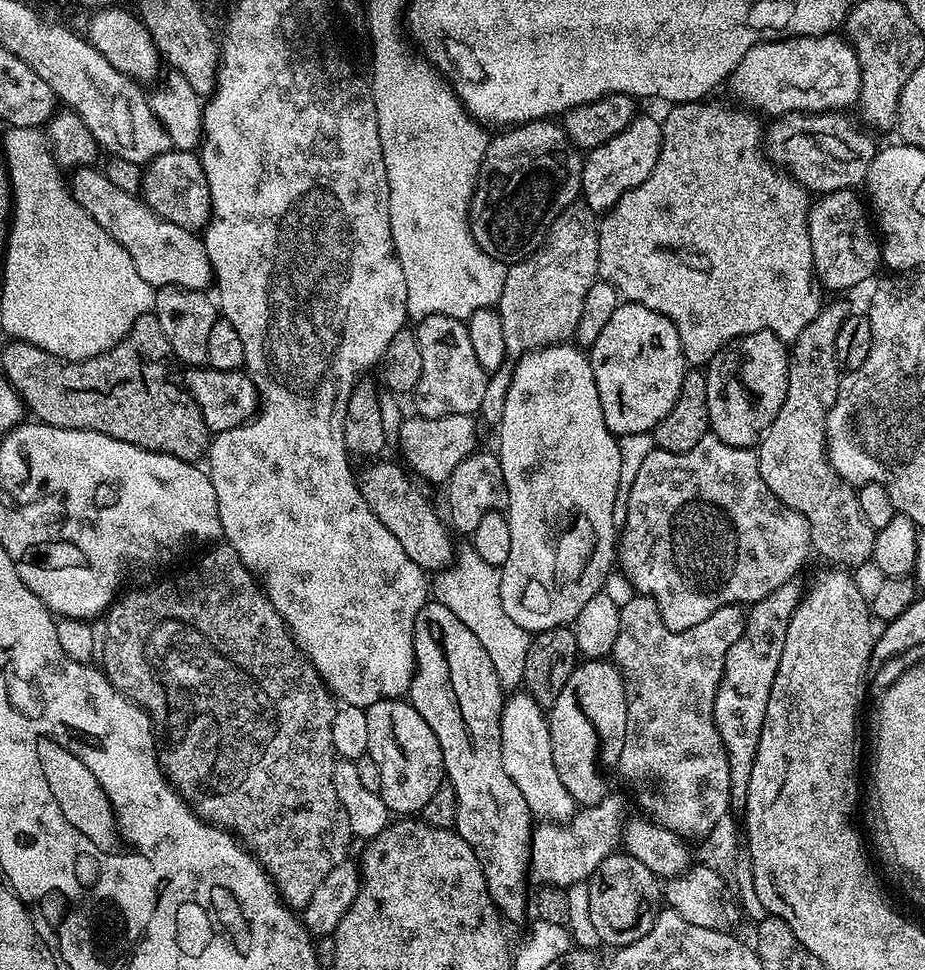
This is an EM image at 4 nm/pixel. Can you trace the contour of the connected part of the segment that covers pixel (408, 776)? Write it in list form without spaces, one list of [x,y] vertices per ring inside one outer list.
[[[404,698],[374,702],[366,710],[366,723],[369,734],[367,755],[372,757],[372,761],[378,766],[378,774],[382,776],[382,786],[379,790],[382,802],[388,807],[389,813],[399,814],[404,818],[423,813],[426,802],[434,798],[434,790],[440,788],[446,776],[442,750],[438,746],[434,730],[430,730],[426,718],[422,718],[422,714],[418,714],[412,703]]]

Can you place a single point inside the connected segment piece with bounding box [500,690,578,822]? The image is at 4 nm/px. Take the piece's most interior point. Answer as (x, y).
(525, 730)

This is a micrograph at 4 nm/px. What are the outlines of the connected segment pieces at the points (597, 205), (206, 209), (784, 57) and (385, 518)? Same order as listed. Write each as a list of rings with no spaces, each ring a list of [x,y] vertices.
[[[640,114],[630,122],[630,126],[626,126],[626,130],[614,134],[610,142],[591,149],[584,156],[584,173],[580,179],[583,203],[593,212],[603,214],[616,205],[622,194],[646,182],[660,157],[661,139],[661,121]]]
[[[169,150],[154,158],[144,168],[142,199],[166,222],[182,226],[182,230],[200,234],[212,216],[212,195],[206,182],[204,167],[195,151]]]
[[[836,34],[789,36],[755,44],[744,55],[730,77],[732,92],[740,99],[737,101],[743,102],[749,109],[759,110],[761,113],[769,112],[770,115],[776,116],[772,118],[780,118],[785,114],[800,114],[796,112],[828,112],[831,108],[848,108],[851,104],[853,107],[860,99],[860,63],[851,43],[843,39],[840,41],[838,37]]]
[[[378,462],[369,463],[372,465],[365,470],[364,476],[362,472],[359,486],[370,510],[378,514],[378,522],[382,522],[382,526],[386,526],[386,530],[390,530],[390,534],[398,538],[402,550],[406,550],[406,554],[414,558],[414,562],[418,562],[418,566],[424,569],[425,573],[435,574],[449,567],[454,560],[452,540],[448,537],[449,525],[440,521],[439,514],[428,505],[427,498],[408,481],[409,473],[399,463],[374,463]]]

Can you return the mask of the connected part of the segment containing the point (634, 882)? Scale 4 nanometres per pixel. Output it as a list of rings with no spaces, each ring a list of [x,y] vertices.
[[[617,850],[600,863],[598,870],[587,881],[589,888],[590,919],[601,945],[612,944],[613,949],[638,942],[654,926],[662,911],[662,884],[657,876],[638,858]]]

